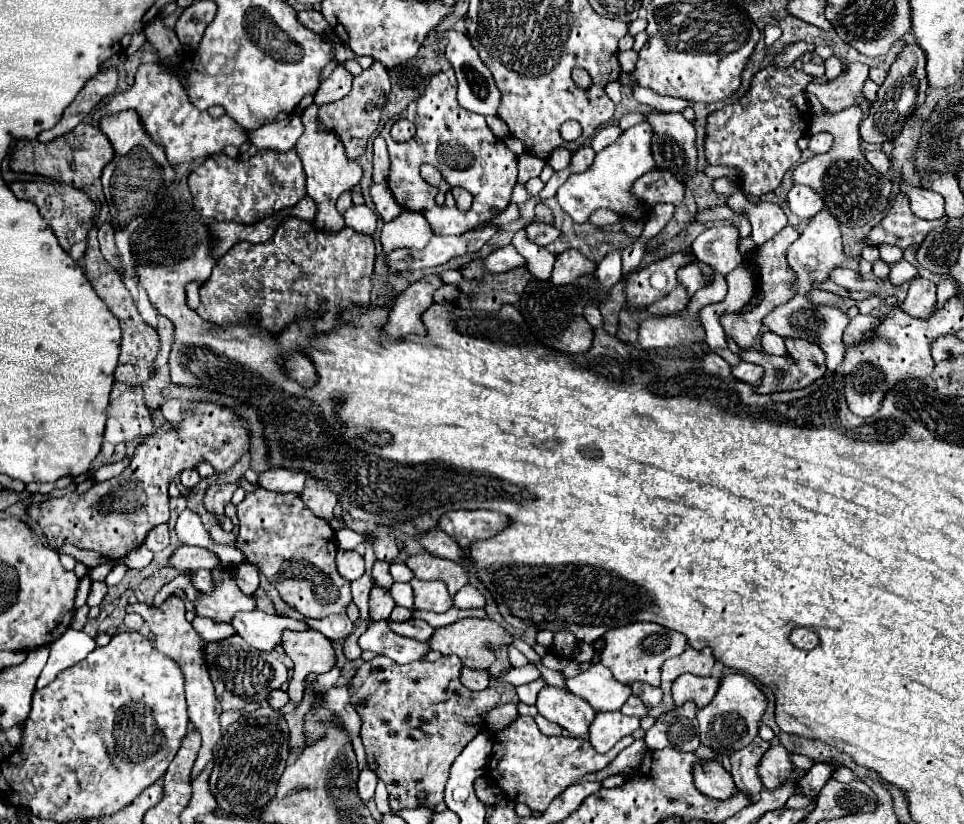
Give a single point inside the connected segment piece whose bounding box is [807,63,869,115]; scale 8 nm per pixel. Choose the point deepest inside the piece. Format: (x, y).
(835, 96)

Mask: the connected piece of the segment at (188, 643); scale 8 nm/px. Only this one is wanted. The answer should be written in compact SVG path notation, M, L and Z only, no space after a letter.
M169 595L159 607L145 607L145 605L129 605L127 607L129 613L139 613L143 615L143 619L147 621L149 629L155 635L155 645L157 649L161 649L161 653L175 657L175 661L181 665L183 673L185 673L185 695L187 695L187 705L189 705L189 721L191 721L191 729L201 731L203 743L199 749L199 757L195 761L195 769L193 769L193 777L197 777L201 773L201 769L205 769L205 765L213 759L213 747L215 743L221 739L221 727L219 727L219 715L221 715L221 705L215 697L215 687L211 683L209 677L209 669L207 669L207 661L205 661L205 641L203 637L193 629L191 621L187 621L185 617L185 603L183 599Z

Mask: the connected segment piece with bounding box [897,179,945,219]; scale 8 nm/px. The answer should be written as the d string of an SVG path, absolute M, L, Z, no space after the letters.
M903 179L897 181L899 187L903 191L909 193L909 201L911 201L911 211L921 217L921 219L939 219L945 215L945 207L943 207L943 197L935 191L929 189L915 189L913 185L905 183Z

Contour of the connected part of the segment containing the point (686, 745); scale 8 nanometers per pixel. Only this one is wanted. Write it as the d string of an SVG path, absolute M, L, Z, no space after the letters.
M687 701L683 705L673 707L673 711L661 715L655 725L647 731L645 743L649 749L681 749L695 751L699 747L697 733L697 705Z

